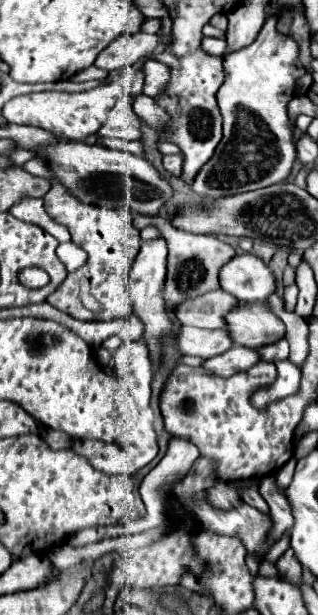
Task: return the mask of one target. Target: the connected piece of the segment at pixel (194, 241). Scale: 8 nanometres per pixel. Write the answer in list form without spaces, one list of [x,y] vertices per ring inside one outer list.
[[[137,216],[134,218],[133,224],[139,230],[149,225],[158,226],[158,230],[162,232],[162,236],[168,242],[168,264],[166,264],[166,280],[162,286],[162,298],[166,300],[166,306],[170,306],[170,308],[174,308],[176,304],[180,304],[188,298],[196,298],[196,296],[202,296],[210,290],[216,290],[220,266],[226,264],[236,254],[230,244],[226,244],[214,236],[182,232],[160,218]]]

